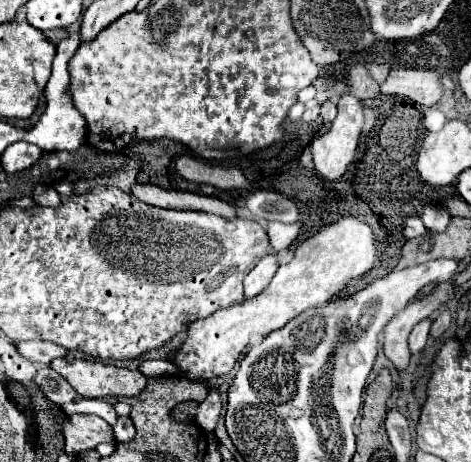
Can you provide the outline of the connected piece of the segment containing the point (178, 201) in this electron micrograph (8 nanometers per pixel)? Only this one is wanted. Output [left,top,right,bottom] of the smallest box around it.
[133,183,235,219]

